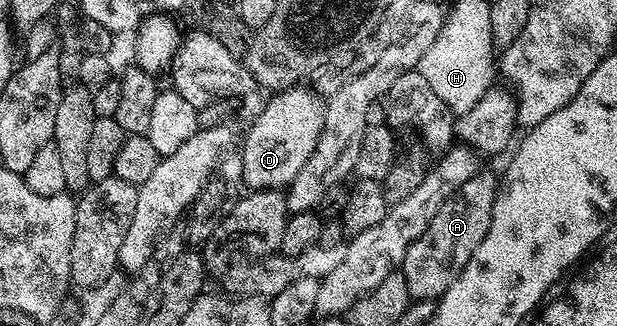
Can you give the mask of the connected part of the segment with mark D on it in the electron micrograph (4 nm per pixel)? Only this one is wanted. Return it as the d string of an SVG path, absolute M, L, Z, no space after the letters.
M296 85L286 87L283 91L272 94L271 100L263 107L263 112L255 119L255 124L247 131L247 140L243 143L243 179L253 191L274 191L285 189L301 173L301 165L309 161L309 153L317 149L317 137L321 137L321 129L325 125L326 102L316 95L310 86Z

